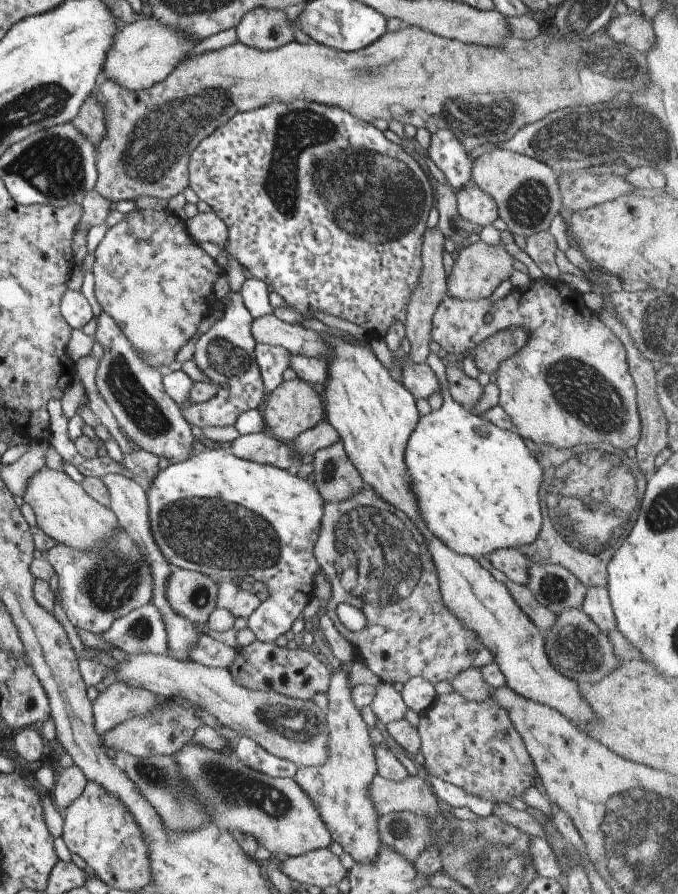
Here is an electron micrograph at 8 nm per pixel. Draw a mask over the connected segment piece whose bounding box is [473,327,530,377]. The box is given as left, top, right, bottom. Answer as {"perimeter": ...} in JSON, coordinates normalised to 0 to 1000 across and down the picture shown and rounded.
{"perimeter":[[[754,366],[720,376],[698,391],[702,411],[708,416],[729,421],[733,411],[746,400],[763,396],[780,377],[774,366]]]}

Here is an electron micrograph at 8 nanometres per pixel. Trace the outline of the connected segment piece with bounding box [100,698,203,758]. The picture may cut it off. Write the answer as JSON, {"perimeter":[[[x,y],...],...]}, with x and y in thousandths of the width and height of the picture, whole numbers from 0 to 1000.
{"perimeter":[[[242,781],[242,787],[233,791],[223,800],[181,806],[177,811],[153,819],[147,828],[149,833],[159,842],[180,841],[212,848],[224,845],[255,845],[274,830],[280,829],[283,819],[296,810],[299,809],[294,803],[285,801],[282,794],[268,792],[255,785],[255,781]]]}

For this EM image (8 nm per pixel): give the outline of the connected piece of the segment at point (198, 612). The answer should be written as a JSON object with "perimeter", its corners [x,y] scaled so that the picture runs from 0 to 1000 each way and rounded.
{"perimeter":[[[254,635],[243,664],[254,683],[295,701],[319,680],[322,652],[304,642]]]}

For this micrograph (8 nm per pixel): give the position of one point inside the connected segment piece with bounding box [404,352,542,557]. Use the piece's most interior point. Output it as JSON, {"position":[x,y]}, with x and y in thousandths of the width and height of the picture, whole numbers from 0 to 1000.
{"position":[701,541]}

